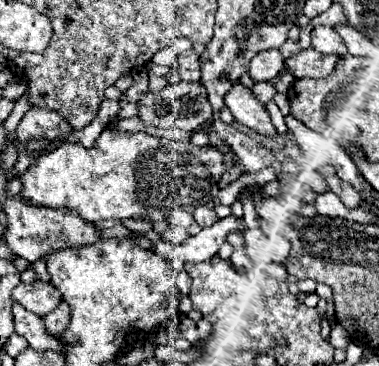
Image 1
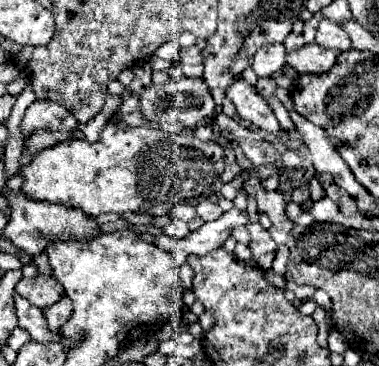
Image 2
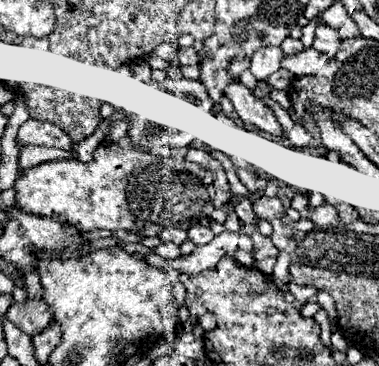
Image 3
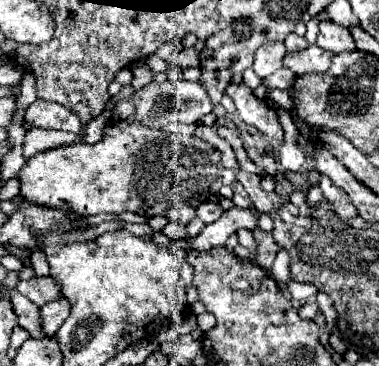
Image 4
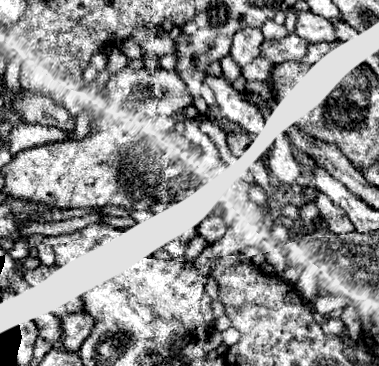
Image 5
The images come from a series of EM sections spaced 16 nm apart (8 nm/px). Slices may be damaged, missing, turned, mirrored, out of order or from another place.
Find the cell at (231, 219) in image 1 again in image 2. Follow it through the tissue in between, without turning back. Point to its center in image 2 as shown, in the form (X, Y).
(212, 236)

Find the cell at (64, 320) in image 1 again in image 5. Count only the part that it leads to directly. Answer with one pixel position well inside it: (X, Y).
(78, 326)

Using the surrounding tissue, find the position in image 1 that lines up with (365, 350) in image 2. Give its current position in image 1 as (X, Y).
(368, 344)

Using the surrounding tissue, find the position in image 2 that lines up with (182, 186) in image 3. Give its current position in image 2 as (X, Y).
(191, 162)

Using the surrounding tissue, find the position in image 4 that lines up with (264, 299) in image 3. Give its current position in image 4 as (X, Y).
(263, 296)

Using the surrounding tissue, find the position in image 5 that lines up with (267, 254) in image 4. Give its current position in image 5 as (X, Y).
(294, 268)

